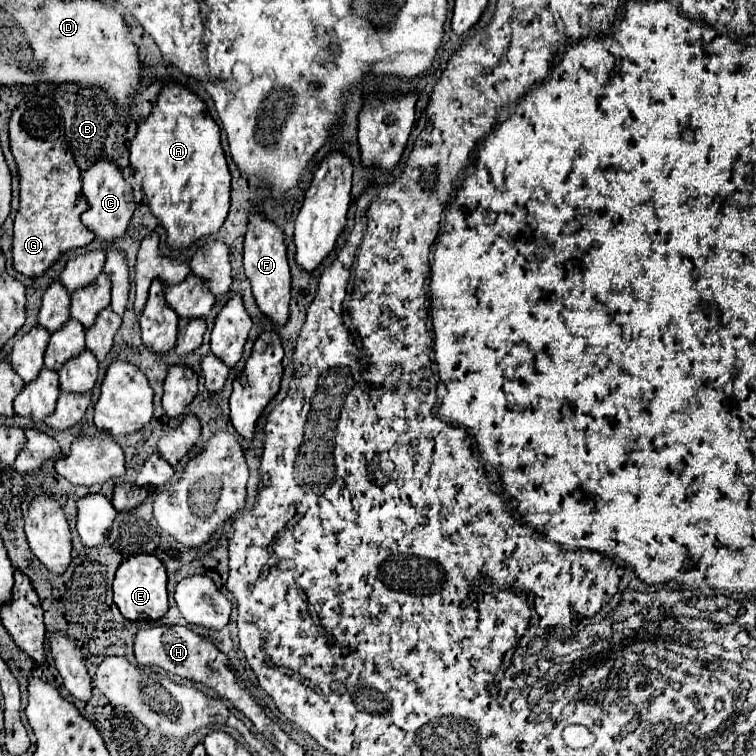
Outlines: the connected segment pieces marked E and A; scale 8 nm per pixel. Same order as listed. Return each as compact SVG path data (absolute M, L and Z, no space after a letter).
M139 554L139 556L131 556L129 560L125 560L115 574L113 600L119 612L131 622L139 618L157 622L159 618L163 618L169 610L169 604L167 604L167 574L159 558L151 554Z
M167 84L153 104L151 116L139 126L131 142L131 172L141 178L141 188L147 196L151 214L161 222L167 232L167 246L171 250L185 250L203 236L217 234L229 212L229 184L231 174L219 140L221 132L217 122L209 116L205 104L187 88Z

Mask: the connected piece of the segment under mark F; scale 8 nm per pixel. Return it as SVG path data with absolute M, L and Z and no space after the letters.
M253 214L249 218L247 234L245 234L245 256L243 256L245 276L251 282L255 302L259 310L275 324L285 326L289 318L289 290L291 290L291 274L287 264L287 248L283 244L283 232L261 214Z

